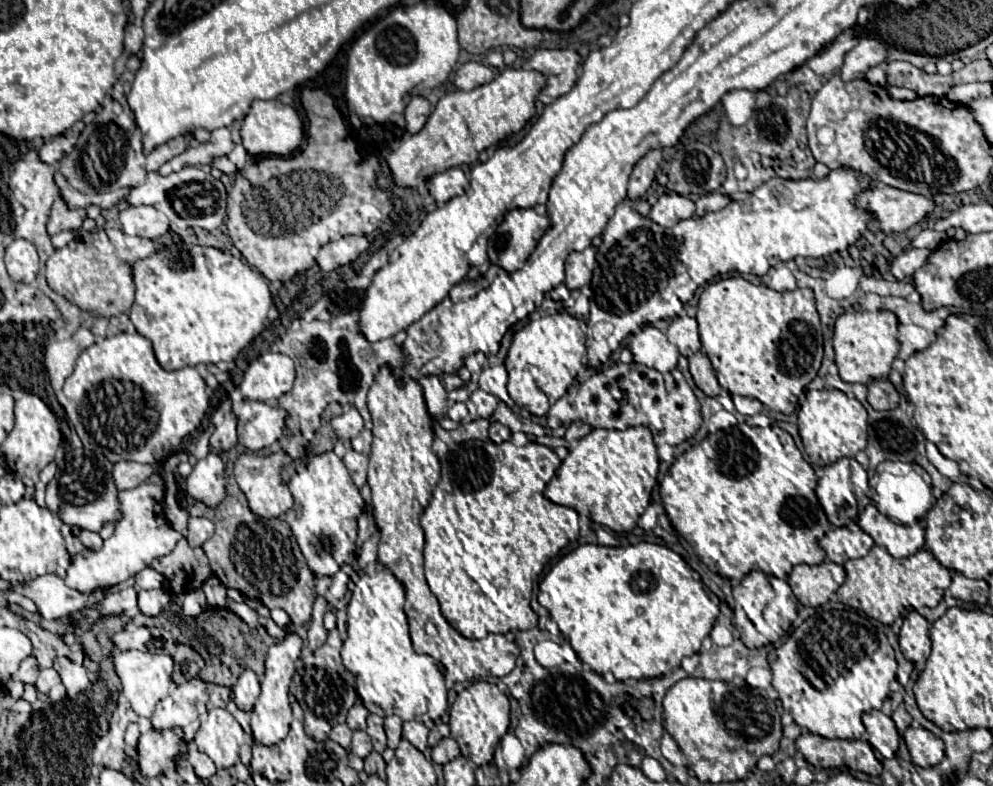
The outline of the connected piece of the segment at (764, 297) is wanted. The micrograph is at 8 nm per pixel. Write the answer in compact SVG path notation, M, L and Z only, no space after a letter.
M743 278L717 280L699 298L697 322L705 354L725 390L755 398L767 410L781 414L795 410L799 394L817 376L823 358L823 334L813 290L797 288L781 294Z

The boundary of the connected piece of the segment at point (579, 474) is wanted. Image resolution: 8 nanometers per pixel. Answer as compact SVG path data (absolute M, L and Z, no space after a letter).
M645 426L627 430L597 428L569 450L567 458L547 484L545 496L555 504L577 510L581 516L587 516L613 532L631 532L649 506L658 472L657 448Z

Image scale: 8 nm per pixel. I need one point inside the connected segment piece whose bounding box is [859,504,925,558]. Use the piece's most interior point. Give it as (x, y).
(901, 541)

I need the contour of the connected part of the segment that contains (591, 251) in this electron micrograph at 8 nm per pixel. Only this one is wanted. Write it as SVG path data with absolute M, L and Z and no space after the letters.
M587 246L583 252L571 252L569 254L567 266L565 266L565 272L567 272L565 284L569 290L575 290L575 288L589 284L591 272L595 266L595 254L597 254L595 246Z

